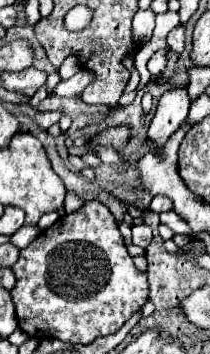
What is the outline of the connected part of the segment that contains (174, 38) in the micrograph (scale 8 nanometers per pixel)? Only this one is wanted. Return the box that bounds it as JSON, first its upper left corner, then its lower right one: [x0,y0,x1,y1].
[168,25,184,53]

